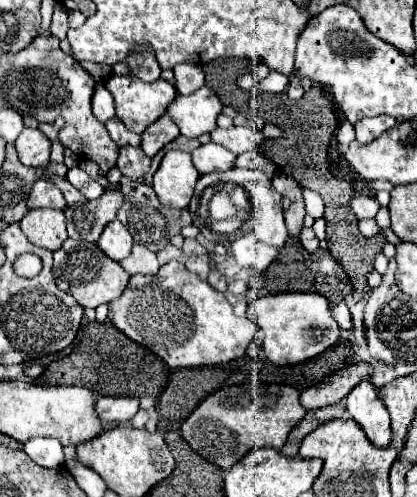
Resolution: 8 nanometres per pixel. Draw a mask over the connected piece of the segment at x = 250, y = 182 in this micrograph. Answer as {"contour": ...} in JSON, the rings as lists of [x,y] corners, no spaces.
{"contour":[[[234,167],[232,171],[212,173],[212,175],[204,175],[204,177],[198,179],[198,183],[196,183],[196,193],[194,193],[194,197],[192,197],[192,203],[190,203],[190,209],[188,209],[188,211],[190,211],[192,219],[194,219],[194,225],[200,229],[200,233],[202,233],[208,241],[212,241],[212,243],[222,243],[222,241],[224,241],[224,235],[214,233],[214,231],[206,225],[206,221],[200,221],[200,215],[198,215],[200,195],[202,195],[208,187],[216,187],[216,185],[222,183],[222,181],[232,181],[234,185],[244,187],[244,191],[248,191],[248,195],[250,195],[254,213],[252,213],[250,221],[246,223],[244,231],[252,229],[252,231],[258,235],[258,239],[262,239],[266,245],[270,245],[270,247],[274,247],[274,249],[282,249],[284,243],[286,243],[286,239],[288,239],[288,229],[286,229],[286,219],[284,219],[284,209],[282,209],[282,197],[280,197],[280,193],[272,187],[272,181],[270,181],[262,171],[252,171],[252,169],[238,169],[238,167]]]}

